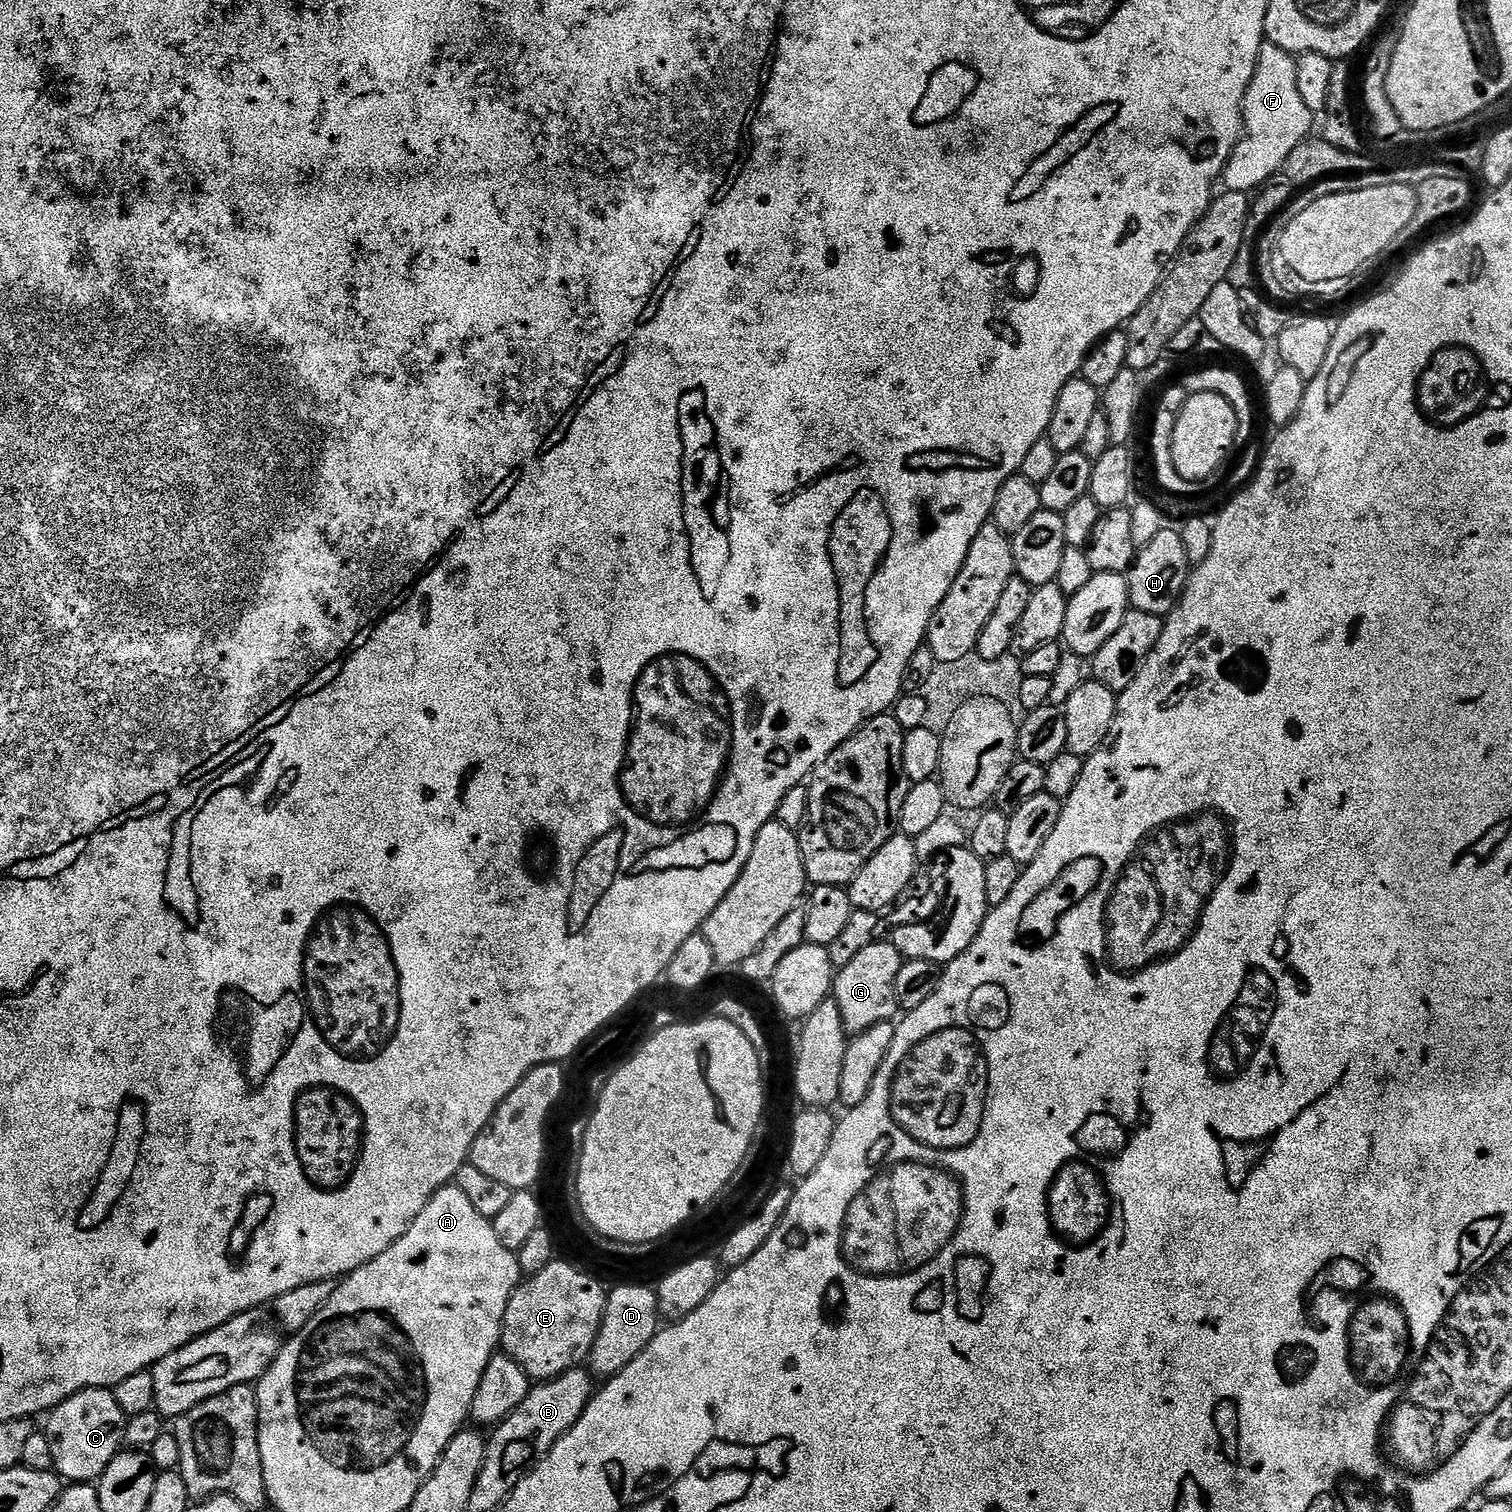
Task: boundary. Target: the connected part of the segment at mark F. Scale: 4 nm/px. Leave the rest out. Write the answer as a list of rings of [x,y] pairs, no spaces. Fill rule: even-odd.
[[[1265,42],[1260,47],[1254,78],[1244,95],[1244,130],[1228,165],[1222,184],[1230,192],[1251,193],[1269,183],[1299,144],[1309,139],[1314,114],[1298,94],[1296,56]]]

